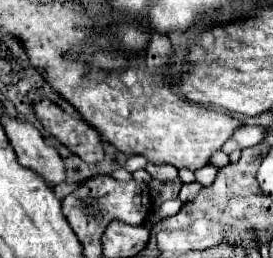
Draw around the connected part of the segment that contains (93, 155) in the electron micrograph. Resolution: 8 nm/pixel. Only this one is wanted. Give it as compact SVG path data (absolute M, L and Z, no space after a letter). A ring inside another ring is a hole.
M39 101L39 105L35 105L35 115L51 135L55 135L83 161L97 163L103 159L99 133L91 129L81 117L63 111L59 105L51 105L51 101Z

